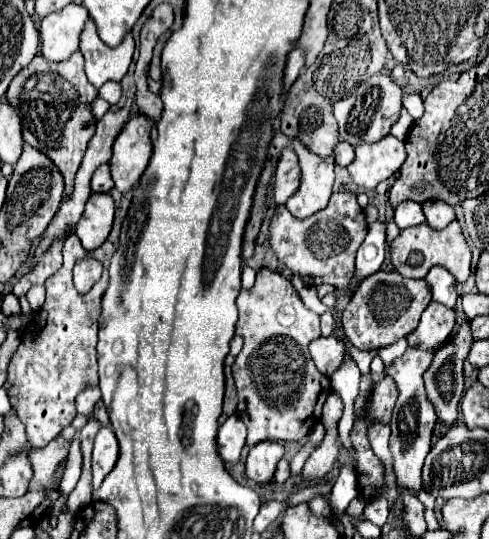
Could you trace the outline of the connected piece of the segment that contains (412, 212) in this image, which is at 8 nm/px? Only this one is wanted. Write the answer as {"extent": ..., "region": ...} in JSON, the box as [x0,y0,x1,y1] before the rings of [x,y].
{"extent":[394,200,426,228],"region":[[[404,200],[396,212],[394,212],[394,220],[398,224],[398,228],[410,228],[410,226],[418,226],[418,224],[424,224],[426,222],[426,216],[422,212],[422,206],[412,202],[412,200]]]}

